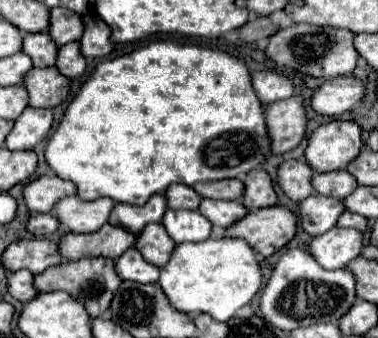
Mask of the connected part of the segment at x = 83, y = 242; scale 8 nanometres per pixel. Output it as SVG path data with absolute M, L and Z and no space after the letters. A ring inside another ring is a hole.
M102 225L94 233L66 233L58 241L60 255L66 261L76 261L82 257L110 257L118 259L126 249L136 243L136 235L128 235L122 227Z

